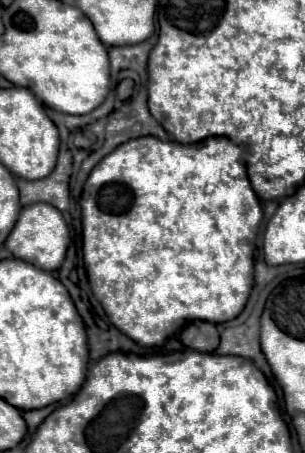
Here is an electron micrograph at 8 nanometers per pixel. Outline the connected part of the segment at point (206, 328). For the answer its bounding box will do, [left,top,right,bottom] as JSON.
[181,322,219,352]

